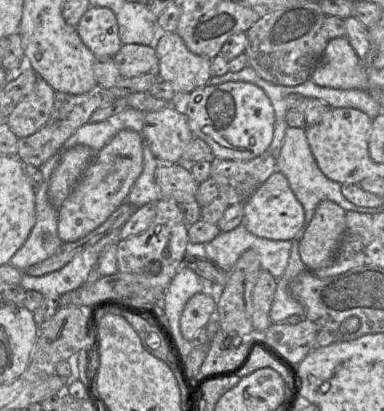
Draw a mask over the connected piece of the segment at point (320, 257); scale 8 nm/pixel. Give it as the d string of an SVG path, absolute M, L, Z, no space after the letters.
M321 201L299 242L302 262L310 271L329 266L335 259L344 231L346 211L338 204Z

